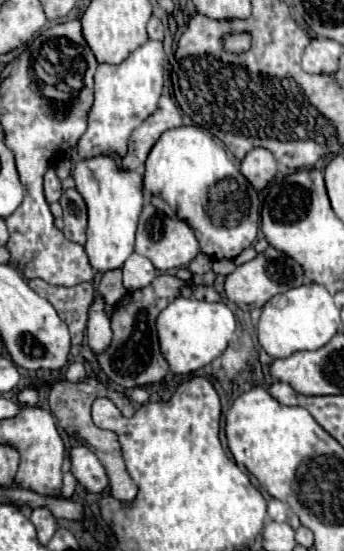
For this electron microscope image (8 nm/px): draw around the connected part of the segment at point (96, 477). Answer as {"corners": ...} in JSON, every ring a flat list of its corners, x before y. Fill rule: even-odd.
{"corners":[[85,446,73,448,71,462,73,462,71,470,83,488,87,488,89,492,105,492,105,488,109,486,109,478,105,474,103,464,89,448]]}

